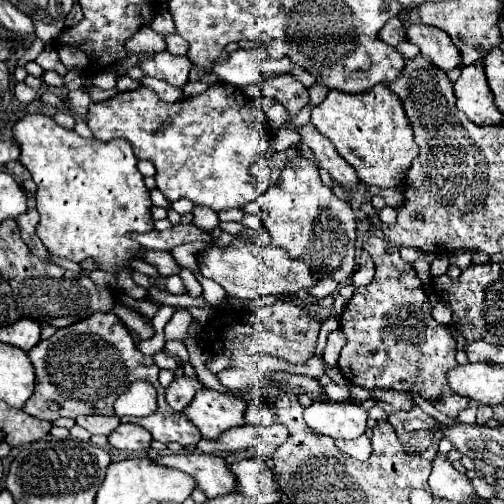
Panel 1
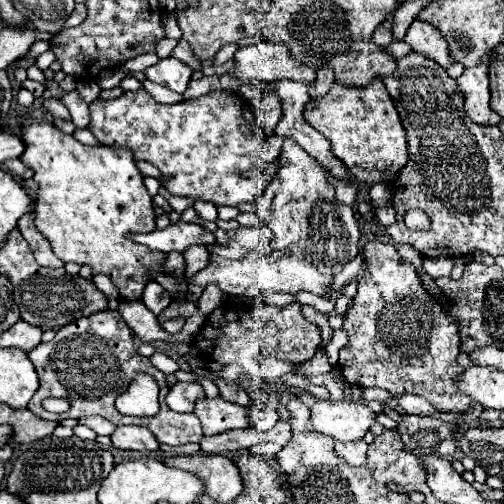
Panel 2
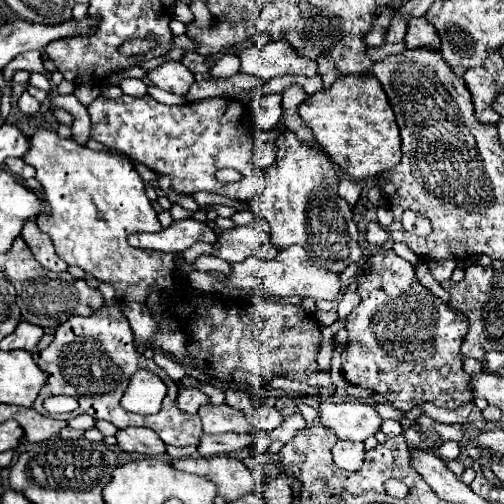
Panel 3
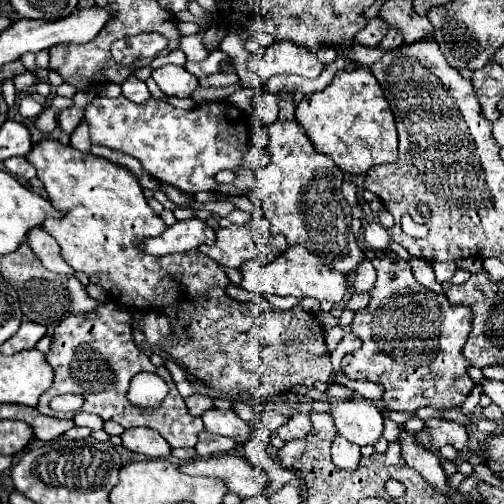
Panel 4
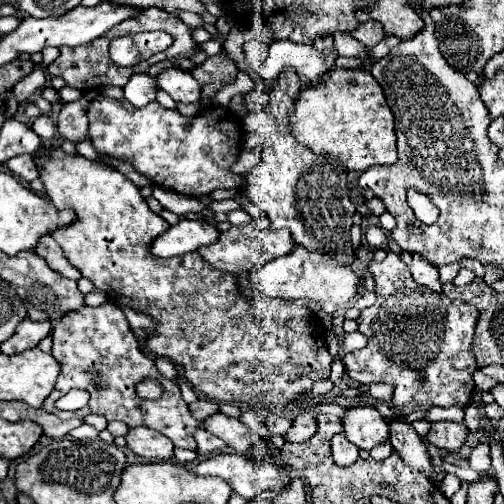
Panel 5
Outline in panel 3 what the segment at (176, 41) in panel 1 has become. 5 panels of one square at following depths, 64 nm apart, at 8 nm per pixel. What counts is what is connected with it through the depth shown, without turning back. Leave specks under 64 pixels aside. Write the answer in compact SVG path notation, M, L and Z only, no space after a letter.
M186 52L184 54L184 60L182 64L192 72L192 74L204 74L204 72L210 72L210 64L208 64L208 58L206 56L200 56L200 54L192 54L192 52Z

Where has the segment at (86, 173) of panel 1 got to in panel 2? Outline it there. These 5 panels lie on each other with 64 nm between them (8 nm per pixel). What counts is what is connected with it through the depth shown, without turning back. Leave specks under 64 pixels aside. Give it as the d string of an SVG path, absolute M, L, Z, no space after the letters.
M28 120L22 128L22 140L26 144L24 154L20 160L34 170L34 180L40 184L38 200L36 200L36 228L48 238L52 244L54 254L62 262L76 262L88 264L94 274L108 276L122 298L126 300L140 300L144 286L154 280L154 274L164 274L164 260L166 254L144 248L128 240L128 234L134 232L154 232L156 230L156 214L152 198L144 186L144 176L136 168L130 150L112 148L112 146L84 146L74 136L62 134L54 124Z

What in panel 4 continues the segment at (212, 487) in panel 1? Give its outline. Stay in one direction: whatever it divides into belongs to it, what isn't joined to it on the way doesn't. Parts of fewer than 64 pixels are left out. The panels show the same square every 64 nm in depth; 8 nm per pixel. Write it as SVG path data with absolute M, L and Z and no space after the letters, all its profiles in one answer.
M216 454L204 460L184 462L180 466L186 474L192 476L212 476L226 482L228 490L238 494L240 498L252 498L262 492L270 478L266 470L254 466L246 456L232 456L232 454Z

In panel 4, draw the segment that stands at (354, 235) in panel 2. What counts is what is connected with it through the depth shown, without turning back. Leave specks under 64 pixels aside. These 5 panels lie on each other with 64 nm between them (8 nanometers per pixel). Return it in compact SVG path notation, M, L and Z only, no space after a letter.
M290 90L280 94L278 120L264 126L270 138L266 146L270 162L256 170L258 186L248 197L270 220L272 234L284 234L290 246L302 244L312 254L318 254L330 268L350 272L360 264L360 260L364 260L364 252L354 240L350 204L342 194L344 172L332 164L332 158L314 150L294 118L296 106L288 100L290 94Z

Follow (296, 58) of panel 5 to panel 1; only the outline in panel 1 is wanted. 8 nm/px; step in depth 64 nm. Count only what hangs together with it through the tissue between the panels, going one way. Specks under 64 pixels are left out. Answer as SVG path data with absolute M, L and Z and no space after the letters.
M262 45L252 50L238 48L236 52L230 54L228 62L216 64L212 68L214 76L218 76L222 82L228 82L238 88L248 86L248 84L260 84L260 82L283 73L292 74L306 88L310 88L316 82L308 70L302 70L300 66L292 64L286 56L280 59L268 58L268 52Z

